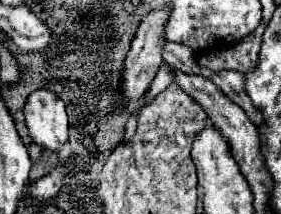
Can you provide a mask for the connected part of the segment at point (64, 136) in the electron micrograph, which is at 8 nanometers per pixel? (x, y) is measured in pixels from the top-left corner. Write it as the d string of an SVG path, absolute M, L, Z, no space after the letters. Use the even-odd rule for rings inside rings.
M36 90L24 108L30 138L46 148L60 150L68 142L68 114L64 102L46 90Z

